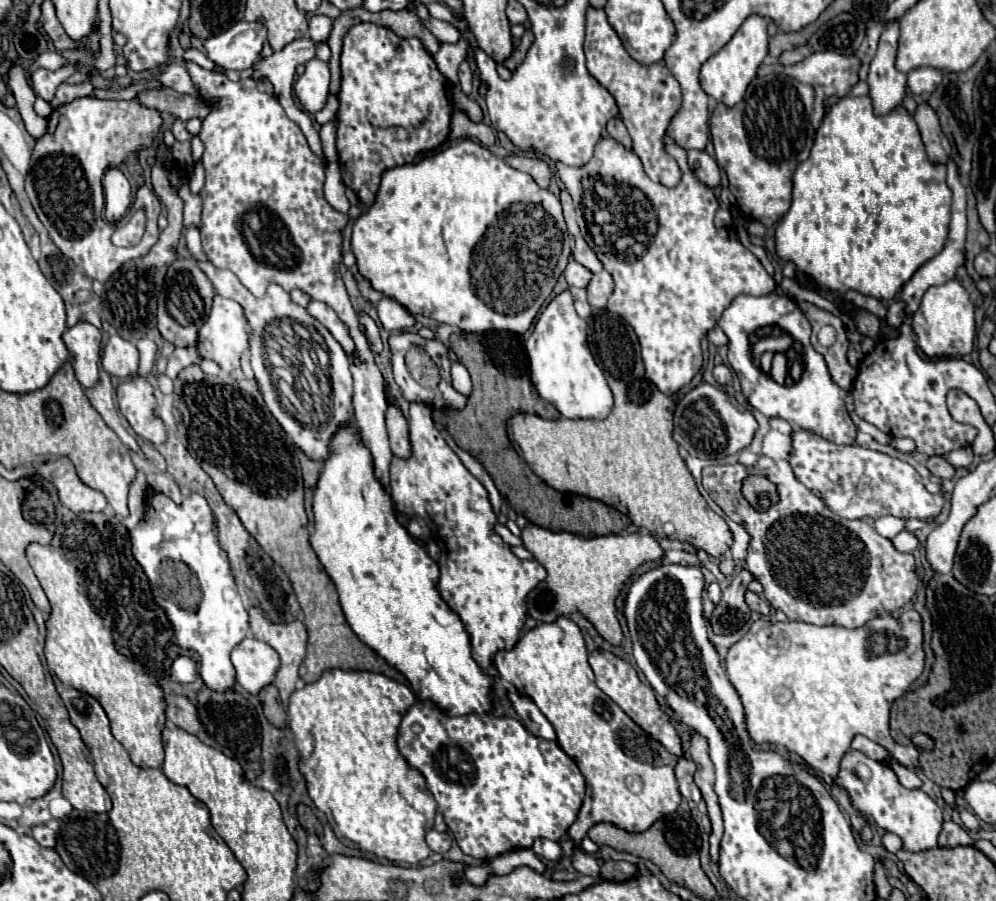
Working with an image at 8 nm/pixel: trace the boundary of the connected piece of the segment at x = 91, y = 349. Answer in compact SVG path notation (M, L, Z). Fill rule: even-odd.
M76 323L74 327L66 329L62 339L70 351L70 361L80 385L84 389L96 387L100 381L98 363L102 333L90 323Z

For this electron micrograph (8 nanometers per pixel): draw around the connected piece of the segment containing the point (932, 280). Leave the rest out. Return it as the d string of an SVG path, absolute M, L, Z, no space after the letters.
M954 161L948 163L948 187L952 189L952 219L950 219L950 227L948 227L948 241L944 245L944 249L930 259L928 263L924 263L914 277L910 279L910 283L906 283L906 287L902 287L902 301L908 303L906 307L906 317L910 317L914 313L914 307L918 307L922 295L926 293L926 289L938 285L938 283L946 283L950 279L954 279L958 265L964 263L964 239L966 239L966 191L958 179L958 169L954 165Z

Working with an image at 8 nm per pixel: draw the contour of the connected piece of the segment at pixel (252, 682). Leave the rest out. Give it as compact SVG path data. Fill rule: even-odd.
M246 637L234 651L232 663L236 667L236 681L250 695L258 695L260 689L274 683L280 669L280 655L258 639Z

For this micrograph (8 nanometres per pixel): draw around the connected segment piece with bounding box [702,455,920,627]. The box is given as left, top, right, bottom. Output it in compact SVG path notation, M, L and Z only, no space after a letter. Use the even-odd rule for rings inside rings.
M760 455L758 461L750 467L742 463L734 465L710 465L702 469L702 487L714 499L714 503L738 525L742 525L750 539L746 567L764 587L764 595L774 609L786 613L790 621L804 621L814 625L842 625L842 627L862 627L866 621L878 615L892 613L914 597L918 589L918 573L916 559L912 553L902 553L894 547L894 543L874 531L874 527L866 521L850 521L832 513L818 495L806 491L802 483L794 479L792 467L788 461L778 461ZM760 473L766 475L772 483L776 483L780 501L770 507L770 495L758 493L758 505L764 509L754 509L740 493L742 479Z

